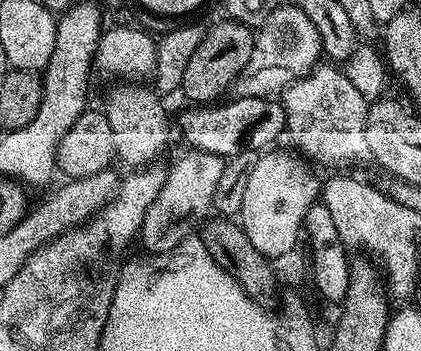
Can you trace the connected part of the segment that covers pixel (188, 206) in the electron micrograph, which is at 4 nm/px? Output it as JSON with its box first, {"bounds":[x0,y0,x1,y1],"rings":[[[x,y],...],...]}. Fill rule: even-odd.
{"bounds":[138,149,225,256],"rings":[[[189,149],[187,153],[173,166],[167,167],[168,175],[162,184],[162,192],[154,196],[154,204],[150,204],[140,226],[138,242],[152,253],[149,255],[163,256],[181,249],[193,237],[195,230],[192,229],[196,225],[197,229],[213,213],[214,192],[218,188],[218,179],[222,177],[225,159],[201,150]]]}

